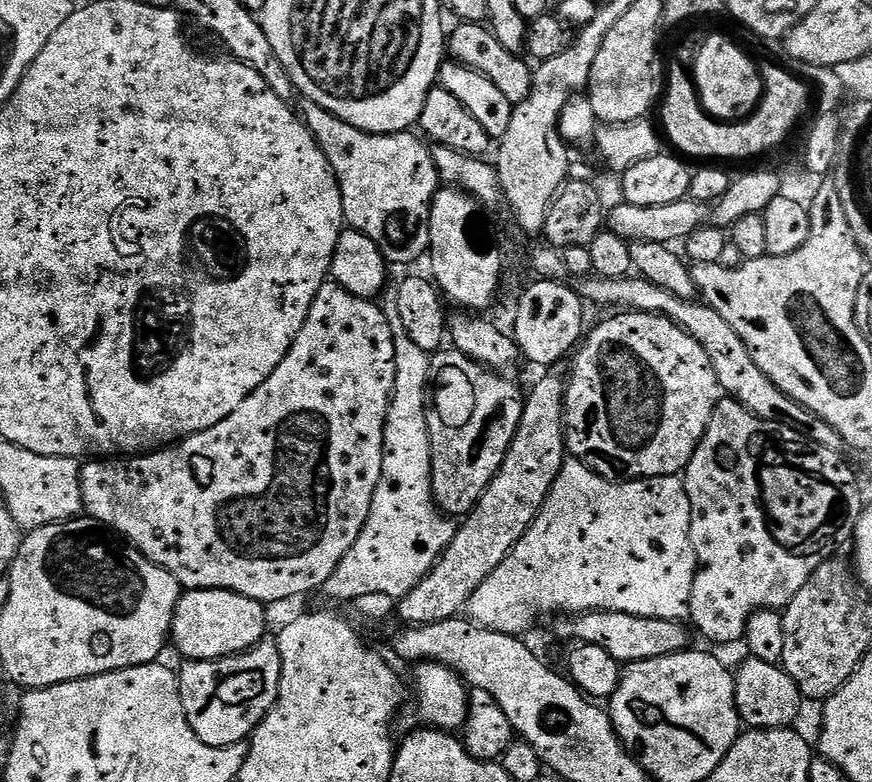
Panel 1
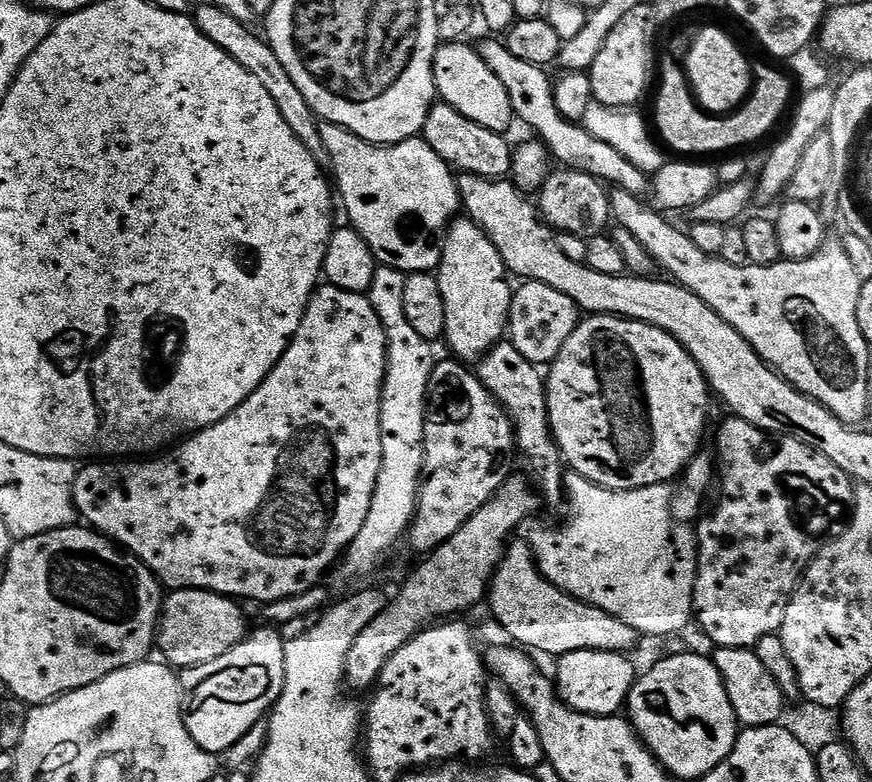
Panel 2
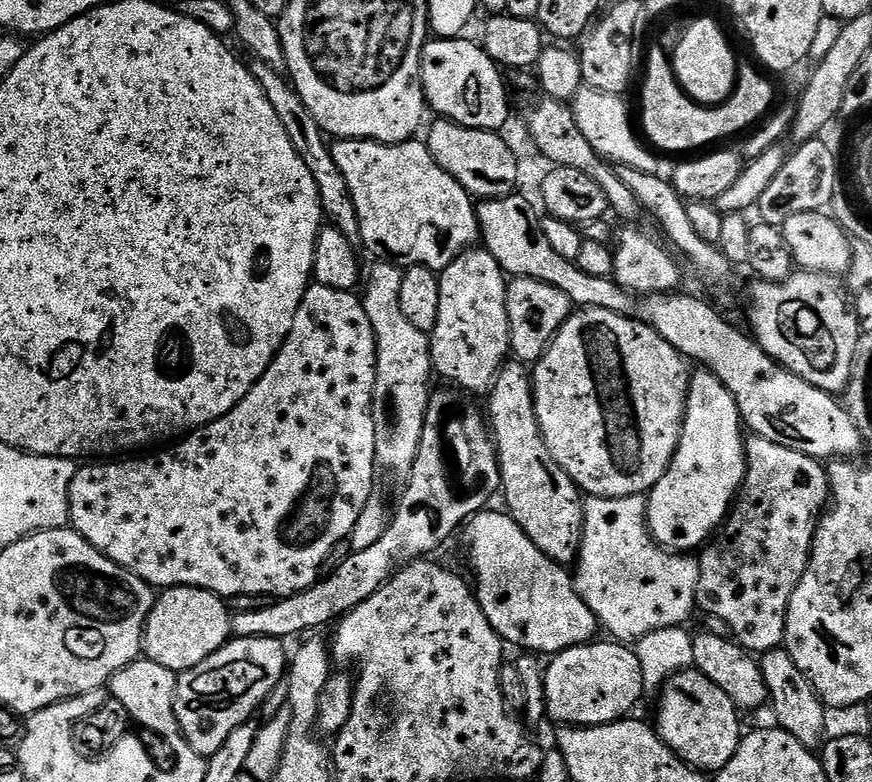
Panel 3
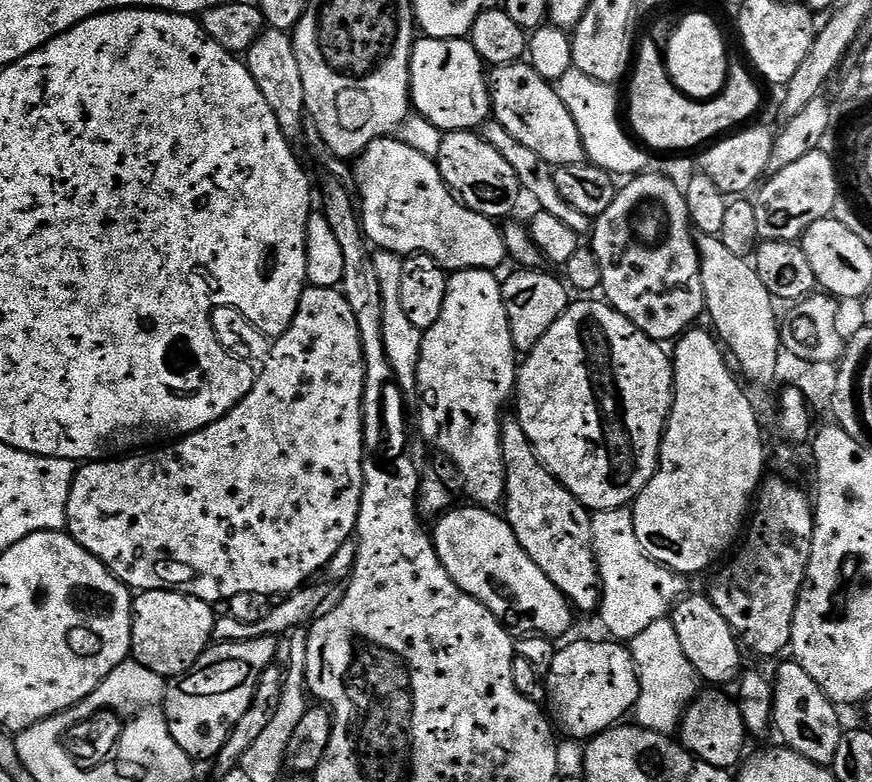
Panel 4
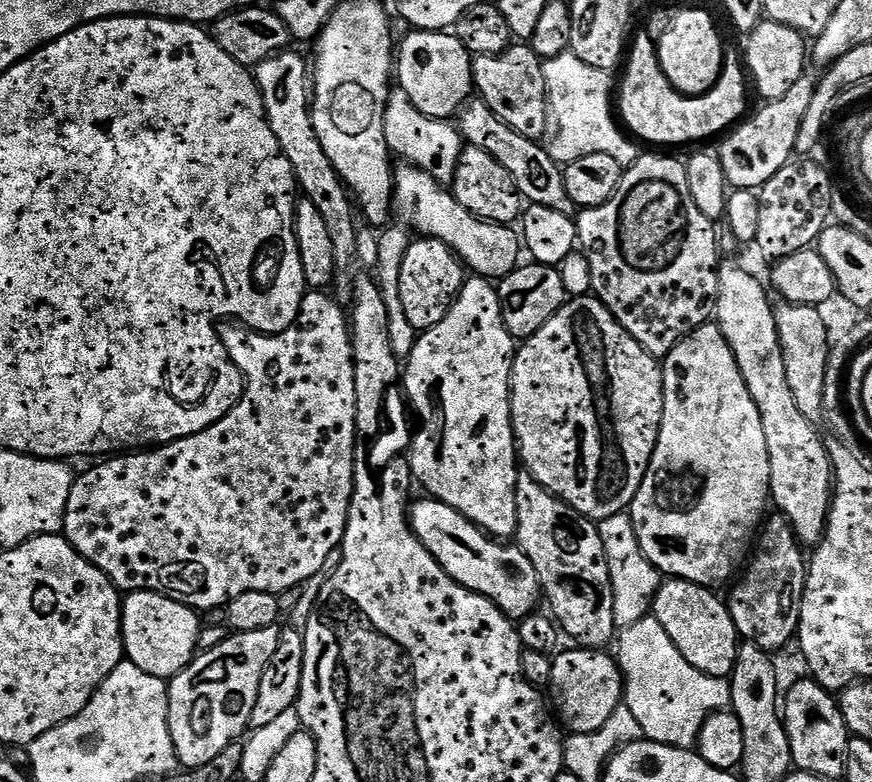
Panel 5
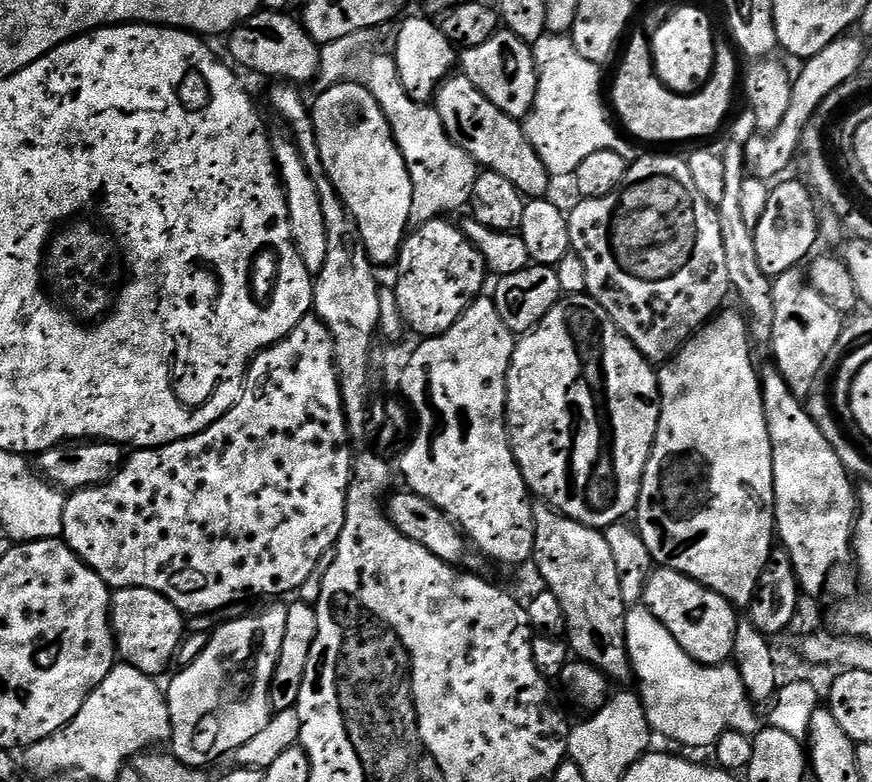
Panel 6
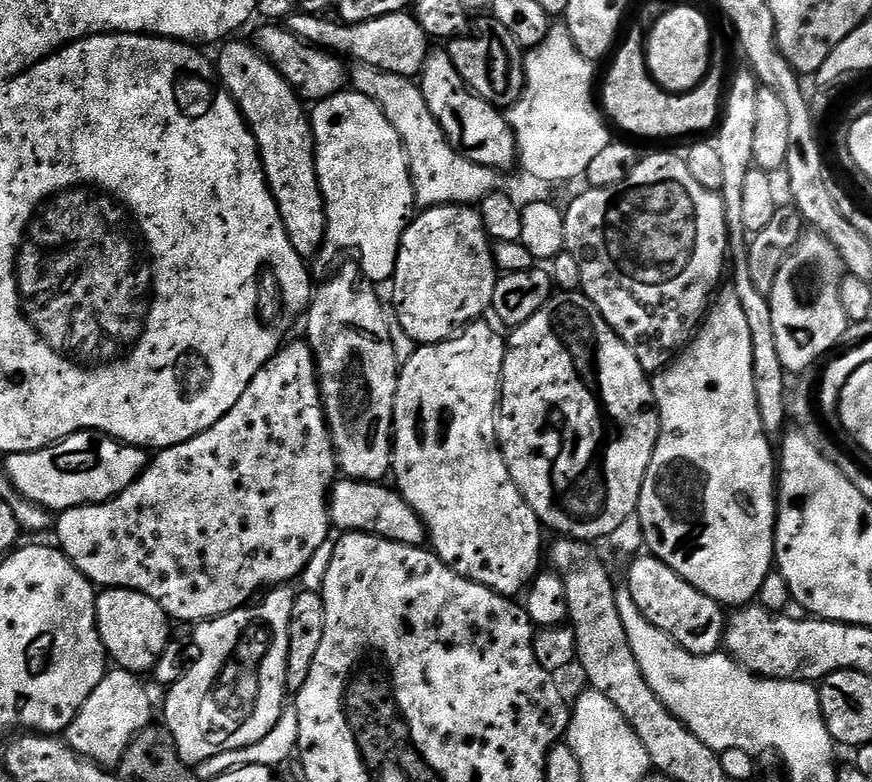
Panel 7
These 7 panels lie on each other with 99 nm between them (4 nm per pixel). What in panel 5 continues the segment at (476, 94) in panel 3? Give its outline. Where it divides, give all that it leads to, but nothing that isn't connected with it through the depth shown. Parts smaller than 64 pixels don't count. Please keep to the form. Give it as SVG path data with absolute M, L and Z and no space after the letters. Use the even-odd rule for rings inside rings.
M412 30L409 33L409 36L398 44L398 59L394 64L398 87L406 92L410 102L422 114L431 119L451 121L469 103L473 95L474 57L451 31Z

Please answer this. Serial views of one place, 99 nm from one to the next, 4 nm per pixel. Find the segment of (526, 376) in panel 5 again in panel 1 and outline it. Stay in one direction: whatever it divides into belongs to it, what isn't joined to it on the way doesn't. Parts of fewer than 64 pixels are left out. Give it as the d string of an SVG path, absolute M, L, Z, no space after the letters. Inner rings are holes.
M621 311L610 320L604 320L596 329L587 333L586 339L579 345L575 353L576 361L572 364L572 377L566 380L564 394L564 438L566 448L575 459L582 461L592 472L597 472L603 480L649 480L659 476L675 476L683 473L684 467L690 462L694 450L702 442L708 429L710 418L716 409L716 403L722 399L722 389L714 374L714 366L702 350L702 346L686 330L682 330L674 321L664 316L656 316L653 312Z

